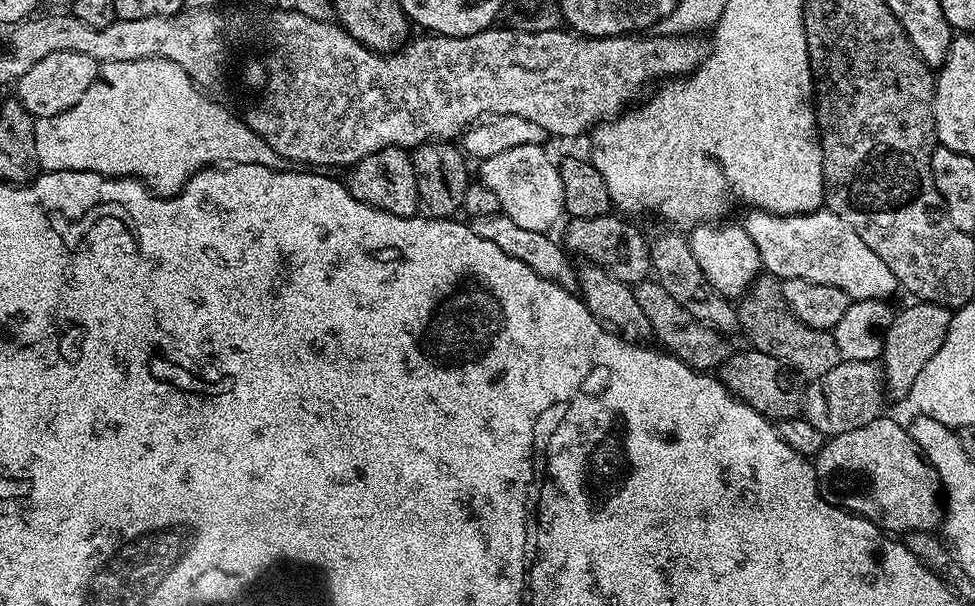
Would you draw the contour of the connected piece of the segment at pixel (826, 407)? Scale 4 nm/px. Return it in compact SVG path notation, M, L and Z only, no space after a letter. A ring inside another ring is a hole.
M845 360L834 366L819 380L813 380L802 392L802 416L825 438L846 434L846 430L864 428L870 422L881 419L886 401L884 373L879 363L867 360Z

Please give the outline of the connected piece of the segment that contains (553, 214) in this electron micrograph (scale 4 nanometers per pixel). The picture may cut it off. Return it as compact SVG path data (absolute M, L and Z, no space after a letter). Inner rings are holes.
M535 144L534 146L514 146L514 148L506 150L505 153L494 154L492 158L481 161L478 166L478 168L480 168L480 176L478 176L479 181L484 185L489 186L490 190L497 195L501 213L510 218L512 222L517 223L518 226L525 227L526 230L538 230L539 232L551 231L551 227L559 220L560 216L563 217L563 214L565 213L565 199L563 197L560 169L554 160L552 162L545 150L546 148L539 144Z

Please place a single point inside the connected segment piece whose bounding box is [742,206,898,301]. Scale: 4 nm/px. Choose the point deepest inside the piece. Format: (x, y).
(818, 246)

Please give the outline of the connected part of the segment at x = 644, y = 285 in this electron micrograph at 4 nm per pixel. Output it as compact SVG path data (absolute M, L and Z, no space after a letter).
M655 279L640 281L635 285L635 290L638 306L642 306L642 314L646 314L650 322L653 337L657 341L660 339L659 343L673 356L677 356L682 363L697 370L716 370L728 359L729 337L725 333L715 332L713 328L699 324L685 308L674 302L674 298L670 298L670 294L666 294L666 290L662 290L662 286L656 283Z

